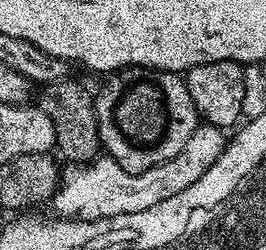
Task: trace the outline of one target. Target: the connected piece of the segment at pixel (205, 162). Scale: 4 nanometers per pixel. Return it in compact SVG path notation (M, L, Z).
M201 122L194 133L190 133L190 141L182 145L178 157L170 157L170 161L162 161L162 165L154 165L145 171L127 171L107 157L65 166L60 172L60 185L50 200L50 207L61 219L105 219L126 213L142 213L142 209L151 209L153 205L166 201L166 197L190 189L190 185L194 185L194 181L198 181L198 177L202 177L218 157L222 157L225 142L226 135L221 128Z

